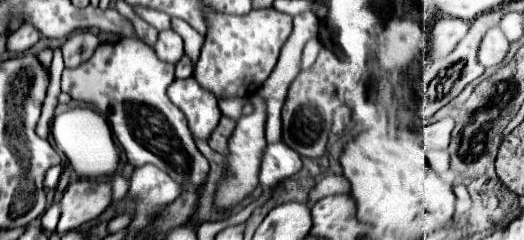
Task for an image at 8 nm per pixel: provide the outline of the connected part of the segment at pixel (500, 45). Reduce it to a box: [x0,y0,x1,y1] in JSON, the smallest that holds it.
[478,27,508,67]

